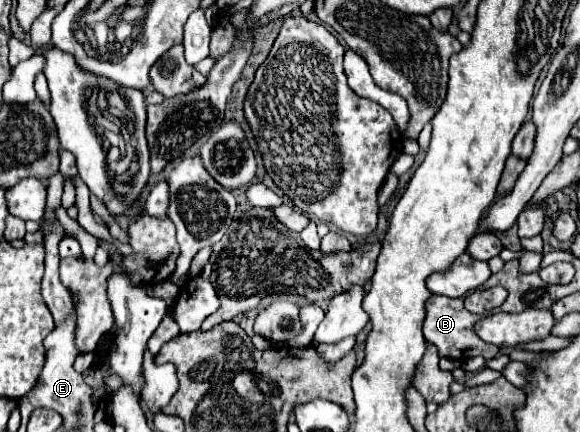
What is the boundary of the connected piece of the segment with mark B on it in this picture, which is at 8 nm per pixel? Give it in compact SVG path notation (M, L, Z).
M431 295L425 301L425 323L423 323L423 335L429 343L433 343L439 351L439 357L447 357L447 359L457 359L457 361L467 361L471 357L485 357L485 359L493 359L499 349L487 343L481 343L481 339L477 339L473 335L473 325L481 319L481 315L469 313L463 307L463 299L445 299L441 295Z

